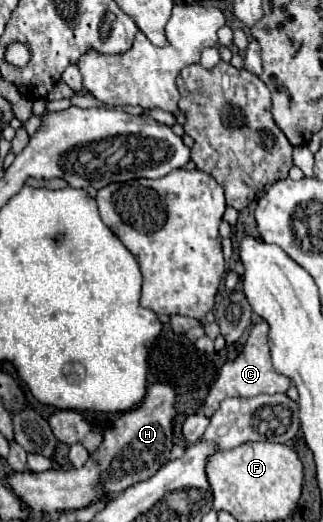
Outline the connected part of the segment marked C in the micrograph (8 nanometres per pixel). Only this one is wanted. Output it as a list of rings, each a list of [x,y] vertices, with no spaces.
[[[266,321],[256,323],[248,335],[248,341],[246,341],[246,347],[242,349],[242,353],[232,363],[226,363],[220,369],[216,383],[210,389],[210,393],[202,405],[202,411],[208,417],[214,415],[214,411],[218,409],[218,403],[222,403],[222,399],[228,399],[228,397],[256,397],[256,395],[274,395],[274,393],[286,393],[288,391],[290,379],[272,369],[270,349],[268,349],[268,329],[270,327]]]

